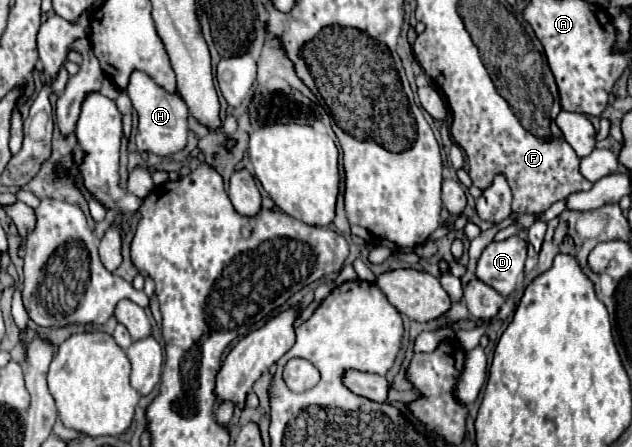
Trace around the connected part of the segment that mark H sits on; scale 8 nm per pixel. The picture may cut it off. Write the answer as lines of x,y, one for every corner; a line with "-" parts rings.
133,72
129,88
125,90
133,102
133,108
139,114
137,126
137,150
153,152
157,156
173,156
187,146
187,106
179,94
169,94
163,88
157,88
149,76
143,72

